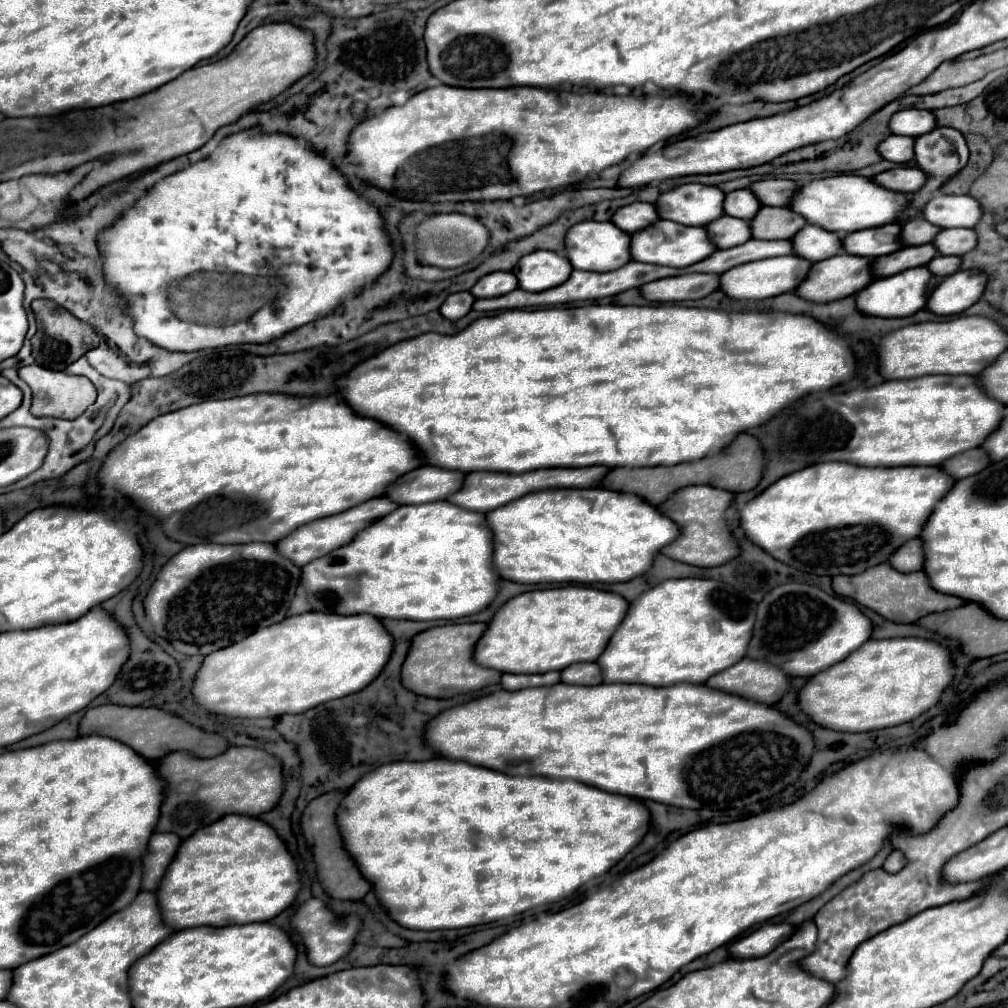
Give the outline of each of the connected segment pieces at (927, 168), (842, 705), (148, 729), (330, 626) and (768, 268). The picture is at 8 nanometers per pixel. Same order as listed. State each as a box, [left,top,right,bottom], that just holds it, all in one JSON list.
[[899,127,969,223],[797,637,951,733],[79,705,227,761],[191,613,393,719],[719,255,811,299]]

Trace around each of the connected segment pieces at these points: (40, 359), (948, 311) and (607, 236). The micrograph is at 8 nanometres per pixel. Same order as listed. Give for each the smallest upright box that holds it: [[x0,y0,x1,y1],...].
[[31,299,99,371],[927,271,987,315],[565,221,631,271]]

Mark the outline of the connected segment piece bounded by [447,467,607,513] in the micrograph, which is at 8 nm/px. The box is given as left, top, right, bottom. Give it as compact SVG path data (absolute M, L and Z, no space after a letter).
M555 467L555 469L537 469L537 471L529 471L529 473L521 473L521 475L477 471L477 473L467 473L461 489L455 491L453 495L449 495L447 501L455 503L457 507L463 507L467 511L487 513L487 511L501 507L503 503L515 501L531 491L539 491L545 487L593 487L605 473L607 473L607 469L603 469L603 467L575 467L575 469Z

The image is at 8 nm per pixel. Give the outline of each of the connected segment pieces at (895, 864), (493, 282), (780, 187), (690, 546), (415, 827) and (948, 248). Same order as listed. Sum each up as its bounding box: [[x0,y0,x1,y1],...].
[[883,849,907,873],[471,271,517,299],[749,179,799,207],[657,485,739,567],[337,757,649,931],[933,229,977,255]]

